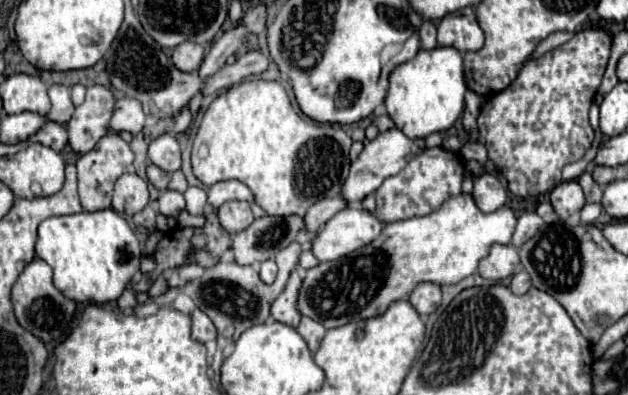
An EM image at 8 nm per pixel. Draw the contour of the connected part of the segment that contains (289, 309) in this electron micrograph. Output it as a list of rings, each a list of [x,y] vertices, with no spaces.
[[[292,273],[284,293],[272,303],[272,309],[270,309],[270,315],[278,321],[278,323],[284,323],[288,327],[296,327],[300,323],[300,313],[296,309],[296,293],[300,289],[300,277],[298,273]]]

